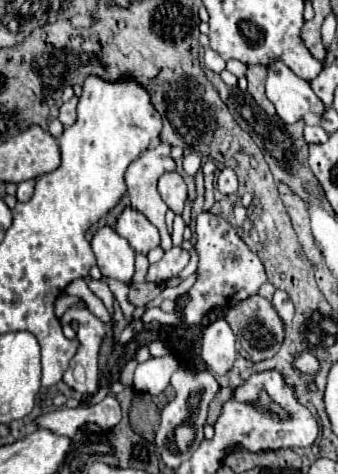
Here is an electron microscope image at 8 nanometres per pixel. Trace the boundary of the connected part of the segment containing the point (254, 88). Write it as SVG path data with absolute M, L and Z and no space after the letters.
M248 66L248 92L254 96L254 100L268 112L274 114L274 106L270 102L266 102L266 94L264 94L264 80L266 80L266 68L264 66Z

